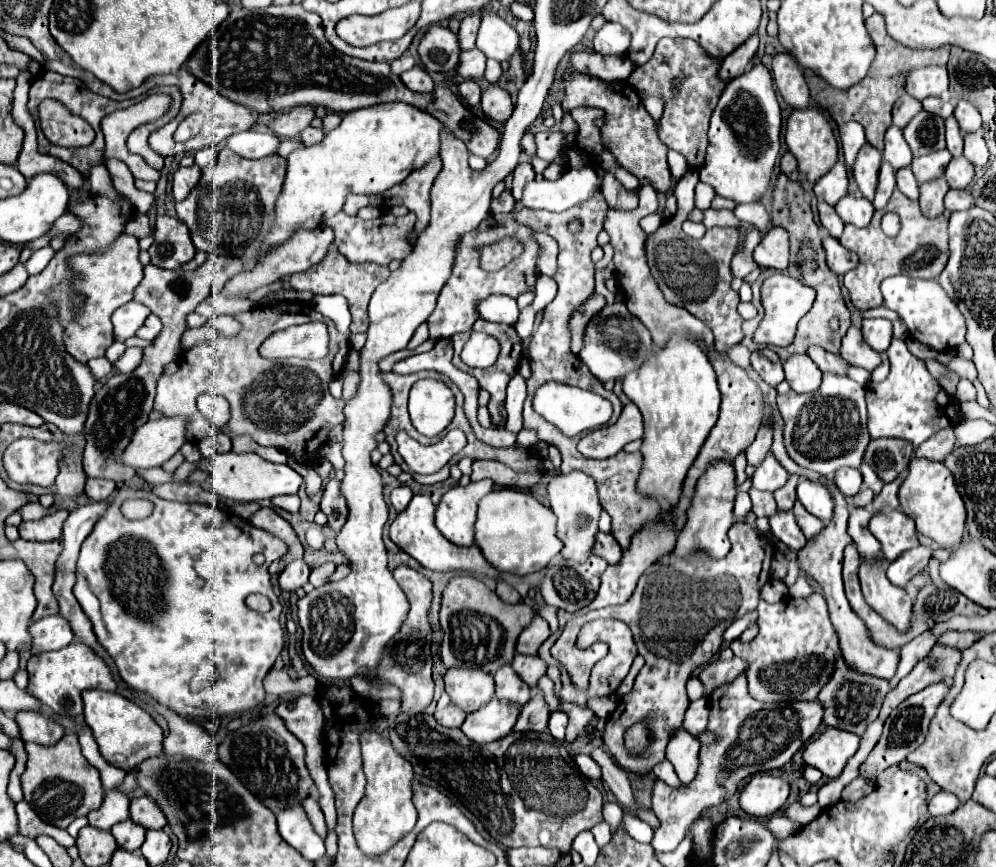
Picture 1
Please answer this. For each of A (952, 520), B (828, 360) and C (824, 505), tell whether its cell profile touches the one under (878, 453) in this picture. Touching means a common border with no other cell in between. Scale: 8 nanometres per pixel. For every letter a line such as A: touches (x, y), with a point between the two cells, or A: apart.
A: touches (908, 464)
B: apart
C: apart

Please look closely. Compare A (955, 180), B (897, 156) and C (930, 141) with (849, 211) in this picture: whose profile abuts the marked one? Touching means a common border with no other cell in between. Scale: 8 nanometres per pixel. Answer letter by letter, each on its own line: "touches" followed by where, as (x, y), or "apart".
A: apart
B: apart
C: apart

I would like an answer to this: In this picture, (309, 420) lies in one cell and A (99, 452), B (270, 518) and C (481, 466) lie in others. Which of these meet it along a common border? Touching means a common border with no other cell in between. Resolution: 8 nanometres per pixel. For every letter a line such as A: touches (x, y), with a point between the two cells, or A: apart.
A: touches (155, 390)
B: apart
C: apart

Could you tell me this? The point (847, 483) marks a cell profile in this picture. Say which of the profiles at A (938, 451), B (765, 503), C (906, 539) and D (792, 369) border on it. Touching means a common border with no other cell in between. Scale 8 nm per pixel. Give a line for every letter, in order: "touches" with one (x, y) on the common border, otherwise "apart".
A: apart
B: apart
C: apart
D: apart

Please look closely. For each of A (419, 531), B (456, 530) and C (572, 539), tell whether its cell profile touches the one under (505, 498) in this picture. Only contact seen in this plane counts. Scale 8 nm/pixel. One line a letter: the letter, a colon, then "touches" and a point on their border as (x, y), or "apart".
A: touches (485, 557)
B: touches (476, 513)
C: touches (556, 527)

